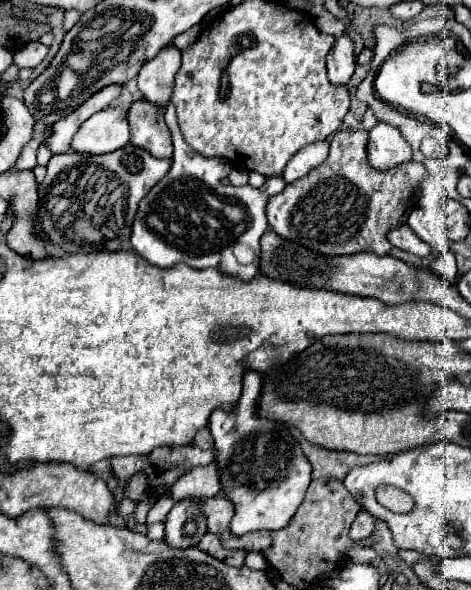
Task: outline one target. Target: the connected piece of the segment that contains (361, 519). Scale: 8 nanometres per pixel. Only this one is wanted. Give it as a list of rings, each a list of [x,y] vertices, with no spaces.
[[[361,510],[355,518],[355,522],[351,524],[353,540],[363,540],[363,538],[371,536],[373,530],[375,530],[375,518],[367,510]]]

